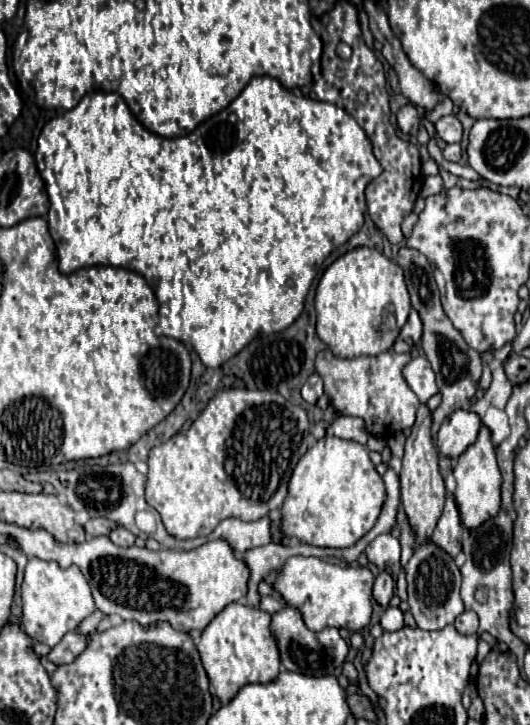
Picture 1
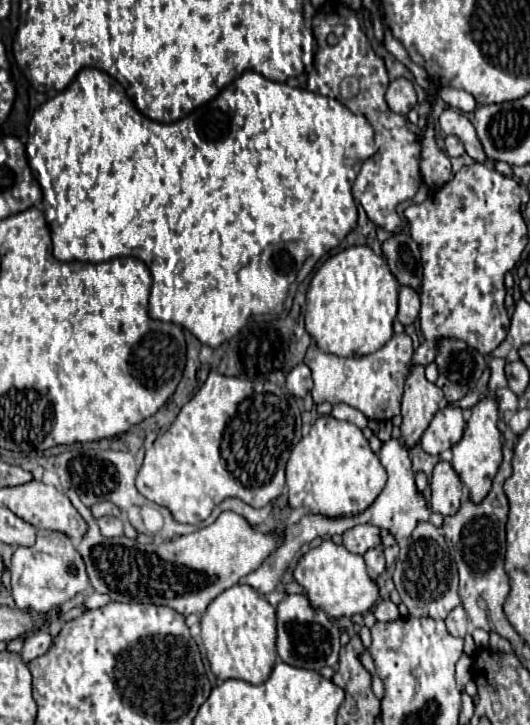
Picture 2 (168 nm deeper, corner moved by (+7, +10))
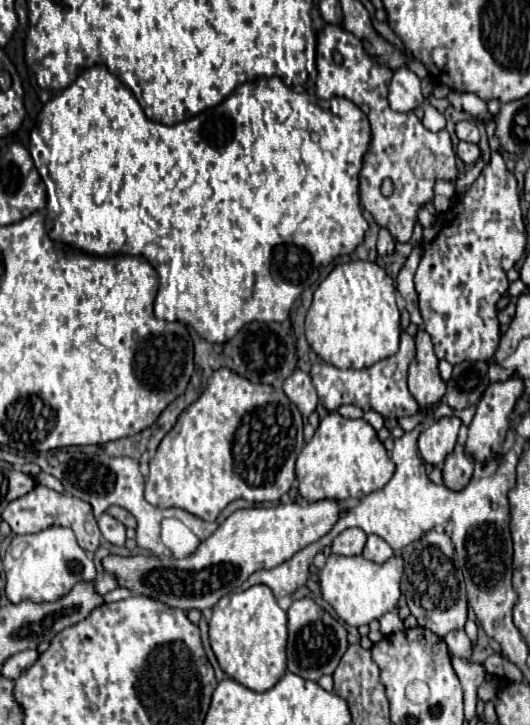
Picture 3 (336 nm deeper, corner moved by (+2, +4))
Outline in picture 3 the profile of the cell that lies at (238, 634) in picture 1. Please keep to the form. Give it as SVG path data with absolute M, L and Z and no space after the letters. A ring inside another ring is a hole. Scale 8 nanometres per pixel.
M265 584L223 596L213 606L209 640L223 672L255 692L273 688L287 672L287 614Z

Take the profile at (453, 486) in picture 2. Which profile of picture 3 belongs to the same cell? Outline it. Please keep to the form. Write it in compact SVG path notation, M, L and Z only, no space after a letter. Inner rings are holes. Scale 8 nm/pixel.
M457 444L455 450L445 458L445 464L443 464L445 484L453 490L463 488L463 484L467 484L473 476L473 464L475 460L465 452L465 446Z

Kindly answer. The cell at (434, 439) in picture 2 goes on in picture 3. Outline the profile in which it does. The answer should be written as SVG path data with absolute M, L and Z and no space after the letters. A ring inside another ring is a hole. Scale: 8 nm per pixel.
M451 416L451 418L441 418L433 422L427 430L423 430L417 440L417 450L421 458L433 466L443 464L445 456L451 452L451 448L455 448L459 426L461 420Z

